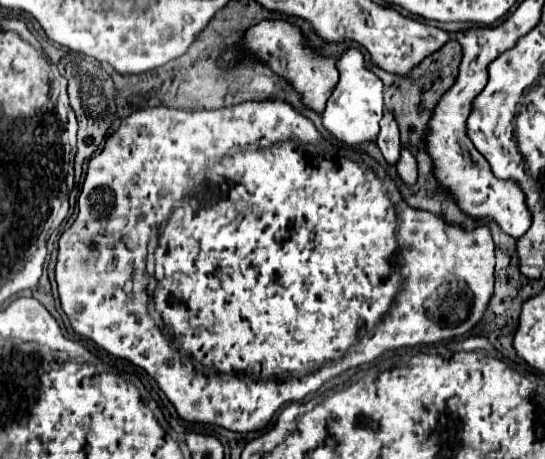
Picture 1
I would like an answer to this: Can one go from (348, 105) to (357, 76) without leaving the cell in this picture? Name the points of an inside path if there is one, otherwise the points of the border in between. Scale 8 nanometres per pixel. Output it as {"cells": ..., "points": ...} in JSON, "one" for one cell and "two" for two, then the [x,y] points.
{"cells":"one","points":[[350,106]]}

